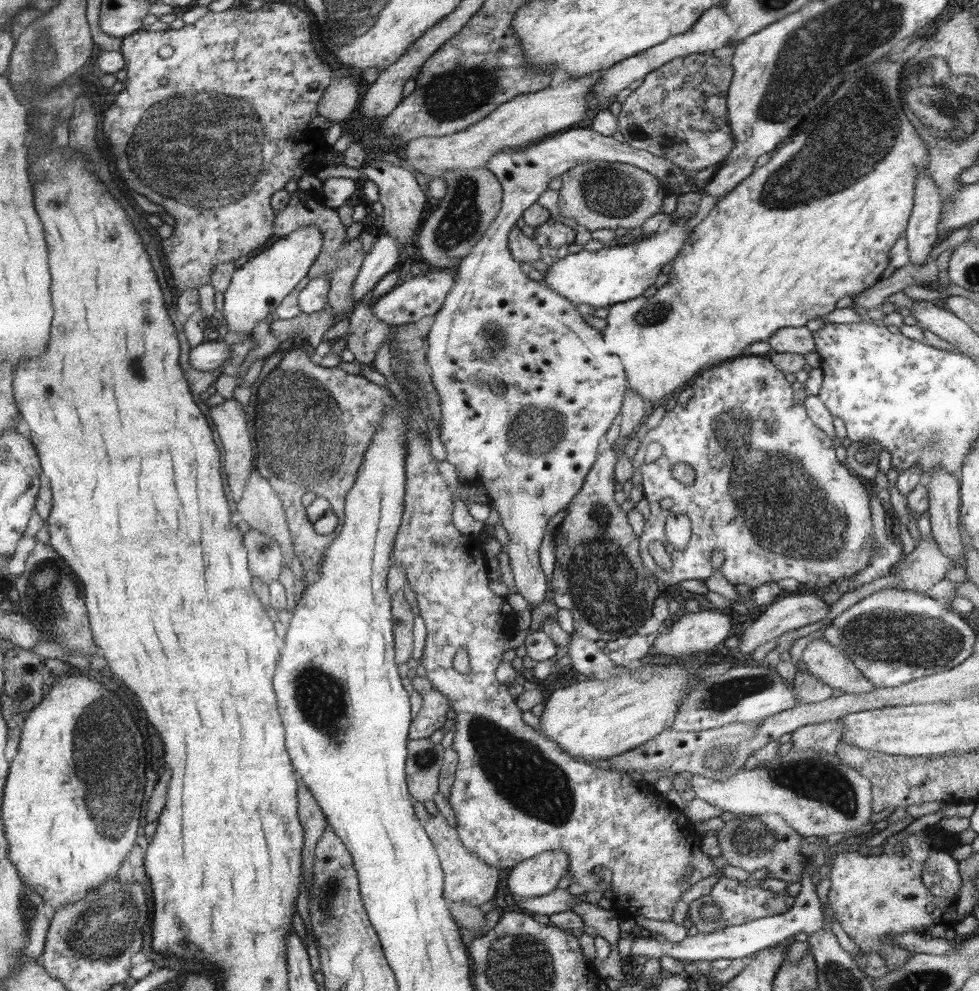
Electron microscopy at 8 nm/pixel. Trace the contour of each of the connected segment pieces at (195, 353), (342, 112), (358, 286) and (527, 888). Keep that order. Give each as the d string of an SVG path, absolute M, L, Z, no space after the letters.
M212 337L209 341L190 349L190 365L196 370L214 372L230 360L229 349L230 346L221 339Z
M344 76L334 78L333 82L325 90L324 97L318 106L318 114L341 122L354 112L360 100L362 86L360 82L354 81L352 77Z
M389 234L382 235L376 240L370 251L365 254L362 266L354 279L351 288L354 302L365 298L368 292L372 292L377 282L398 268L399 251L395 238Z
M546 851L523 861L508 872L506 886L514 896L530 898L552 892L569 870L570 859L564 851Z

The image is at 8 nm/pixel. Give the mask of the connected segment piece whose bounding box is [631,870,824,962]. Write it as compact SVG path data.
M803 870L801 878L801 891L795 896L793 908L789 908L784 914L760 918L740 926L726 926L724 929L716 930L712 933L701 934L691 932L680 943L672 943L668 940L658 942L651 935L634 935L633 946L631 946L631 956L639 954L646 955L648 958L660 958L662 955L668 955L681 961L692 962L695 960L718 960L718 958L746 958L753 955L763 948L775 946L783 943L787 938L803 932L806 935L818 933L824 927L823 907L818 901L815 885L811 881L808 871Z

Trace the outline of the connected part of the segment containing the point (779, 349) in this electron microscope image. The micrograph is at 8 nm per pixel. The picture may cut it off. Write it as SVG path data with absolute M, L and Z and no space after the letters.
M806 326L778 330L768 342L776 353L803 356L808 352L816 352L813 332L810 332Z

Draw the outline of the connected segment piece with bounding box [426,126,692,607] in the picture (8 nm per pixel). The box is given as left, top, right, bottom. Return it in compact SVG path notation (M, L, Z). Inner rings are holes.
M574 127L568 131L562 131L561 134L554 134L542 139L541 142L531 143L528 147L524 148L507 148L501 150L491 158L485 166L488 170L491 170L499 180L499 184L503 188L503 197L501 200L501 209L497 212L496 218L490 223L488 230L483 233L481 239L469 250L469 254L457 263L456 276L452 288L448 291L445 297L445 302L442 303L440 311L435 315L436 320L432 324L432 329L428 335L429 352L427 353L426 362L430 369L430 378L433 378L433 383L441 395L441 402L443 408L443 418L441 418L440 426L440 440L444 445L447 458L446 461L450 462L456 467L458 473L462 473L469 478L469 482L480 485L485 488L492 498L492 504L494 508L500 514L502 526L509 533L510 545L508 545L508 556L510 558L510 568L516 582L517 592L520 593L531 606L538 606L546 596L546 590L548 590L548 578L546 574L542 572L540 568L540 562L538 562L538 548L540 548L540 542L542 542L542 536L544 536L544 526L548 524L548 520L560 512L562 508L566 508L570 502L573 501L574 496L578 494L582 484L585 484L586 474L589 474L590 468L596 464L596 450L598 450L598 444L600 444L600 438L608 432L612 420L620 414L620 406L622 402L625 402L626 388L628 388L628 381L624 376L624 364L620 360L620 356L616 356L613 352L613 348L608 346L604 342L604 336L602 332L594 330L592 326L588 326L584 322L584 318L576 312L576 305L570 303L570 300L564 298L561 294L554 292L543 280L534 281L527 275L527 269L522 263L519 263L512 255L512 251L509 249L508 233L512 230L512 227L516 227L516 222L522 216L522 213L526 208L532 206L534 202L538 200L538 197L542 192L549 188L549 182L556 177L560 177L564 172L574 168L577 164L584 164L585 162L621 162L622 164L630 164L637 166L642 170L649 171L650 174L657 175L662 179L662 182L667 182L668 185L675 184L678 188L685 191L692 187L691 175L692 173L685 168L675 165L670 162L665 156L659 157L647 150L640 150L630 146L626 143L619 142L611 136L604 136L594 129L586 129L583 127Z

